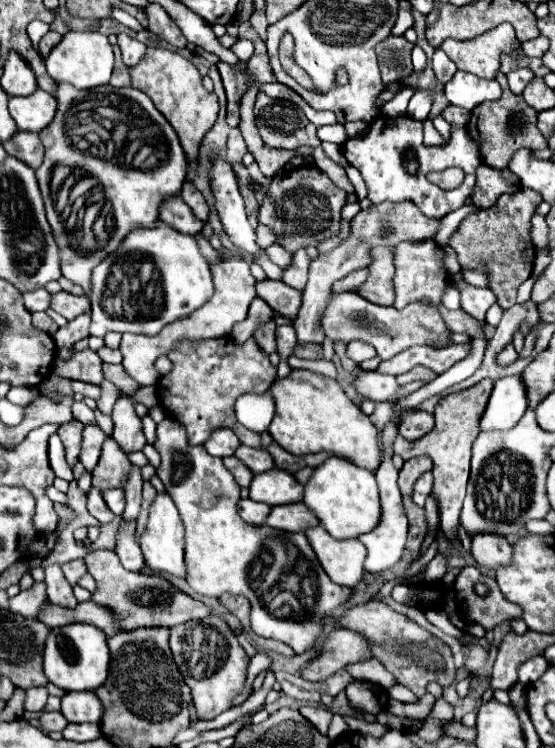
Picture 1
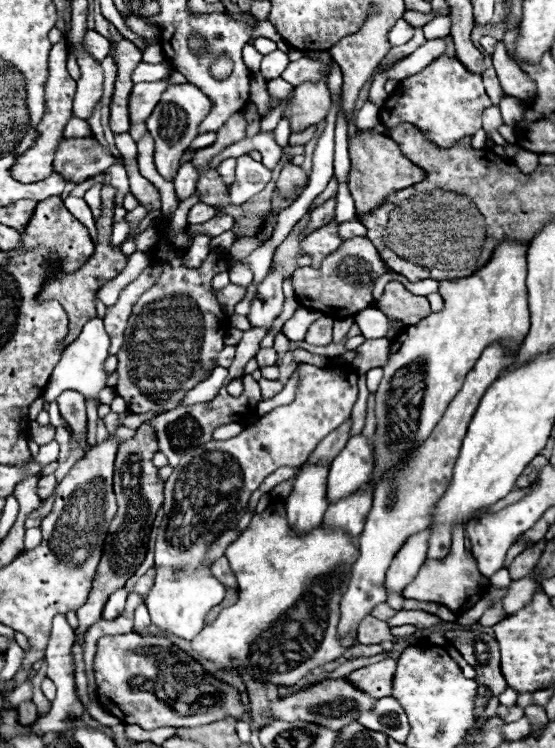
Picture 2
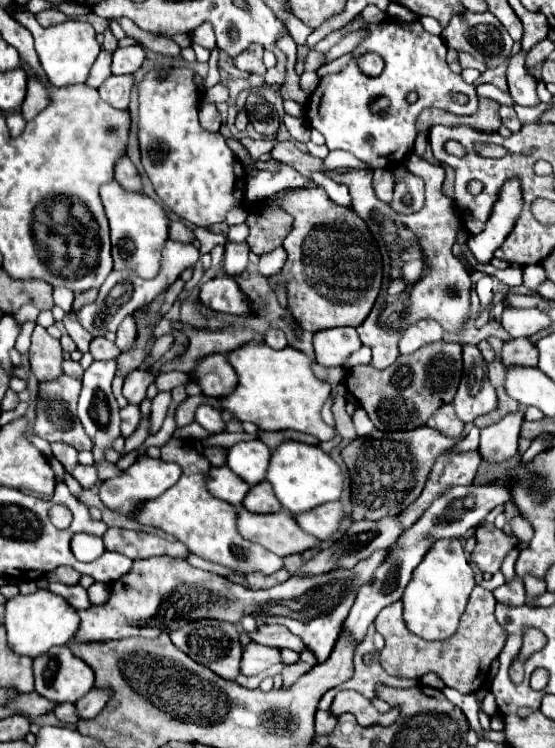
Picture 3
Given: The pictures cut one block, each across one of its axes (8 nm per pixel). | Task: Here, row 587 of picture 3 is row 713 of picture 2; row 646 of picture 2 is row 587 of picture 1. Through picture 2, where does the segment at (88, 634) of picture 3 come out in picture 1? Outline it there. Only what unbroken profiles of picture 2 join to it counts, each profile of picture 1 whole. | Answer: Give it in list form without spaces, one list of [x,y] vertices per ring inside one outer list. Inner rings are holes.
[[[94,550],[86,555],[84,561],[98,584],[98,590],[92,594],[92,602],[116,612],[122,632],[136,628],[172,628],[188,620],[200,620],[212,612],[210,606],[190,598],[186,592],[178,590],[158,574],[134,574],[124,570],[116,552],[112,550]]]

